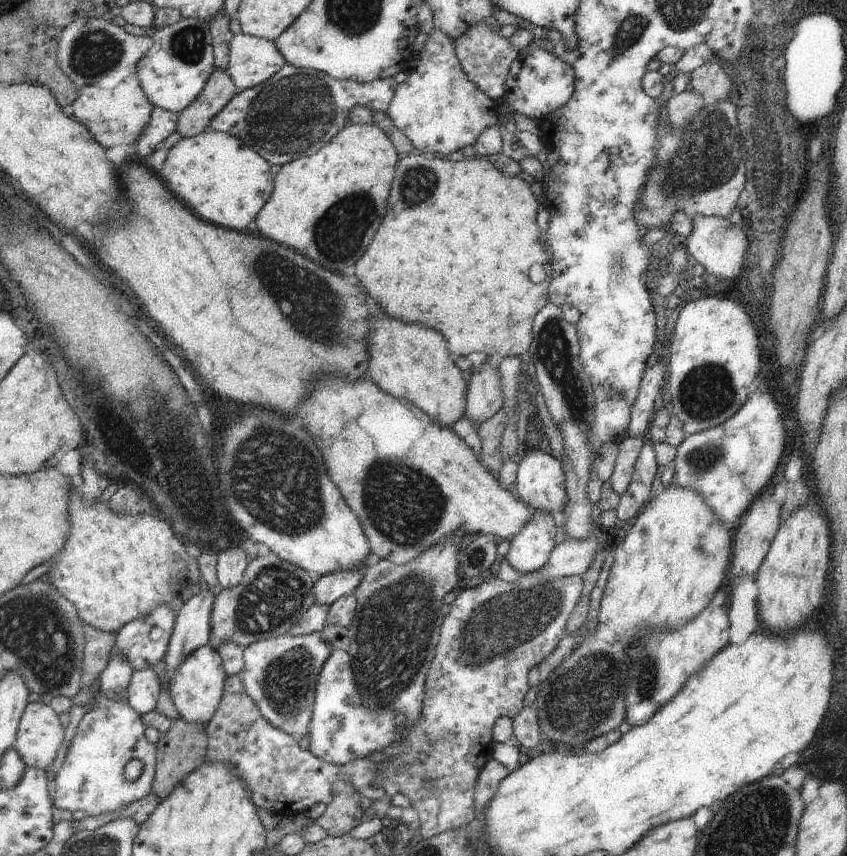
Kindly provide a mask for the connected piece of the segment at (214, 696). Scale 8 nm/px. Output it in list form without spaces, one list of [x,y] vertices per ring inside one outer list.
[[[208,644],[197,648],[176,669],[169,692],[179,718],[187,723],[208,724],[216,712],[223,697],[223,686],[227,676],[223,667],[222,657]]]

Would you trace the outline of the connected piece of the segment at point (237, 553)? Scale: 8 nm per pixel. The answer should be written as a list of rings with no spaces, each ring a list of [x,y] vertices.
[[[232,548],[217,556],[217,579],[223,589],[233,589],[243,581],[248,554],[240,548]]]

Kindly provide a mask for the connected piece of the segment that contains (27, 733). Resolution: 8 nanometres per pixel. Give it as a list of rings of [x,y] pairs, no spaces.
[[[46,699],[27,703],[18,725],[14,748],[26,766],[45,771],[52,766],[62,740],[69,735],[68,731],[62,727]]]

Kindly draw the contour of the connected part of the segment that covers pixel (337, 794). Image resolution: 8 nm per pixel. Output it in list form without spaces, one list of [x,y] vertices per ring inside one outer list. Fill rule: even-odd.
[[[336,781],[333,784],[333,799],[327,806],[319,825],[327,830],[330,836],[348,834],[355,825],[353,812],[358,810],[358,800],[361,795],[355,792],[355,788],[345,781]]]

